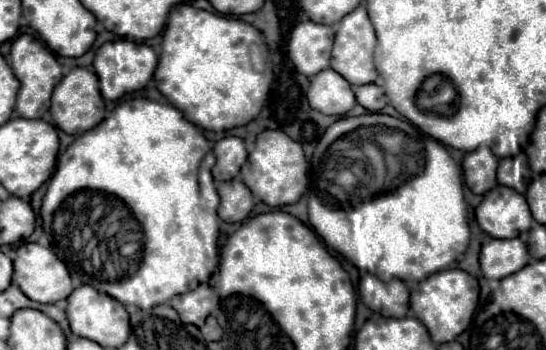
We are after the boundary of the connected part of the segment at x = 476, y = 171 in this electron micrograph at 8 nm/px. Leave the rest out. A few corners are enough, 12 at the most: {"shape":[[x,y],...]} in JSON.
{"shape":[[482,146],[462,160],[466,186],[484,194],[496,184],[498,158]]}

